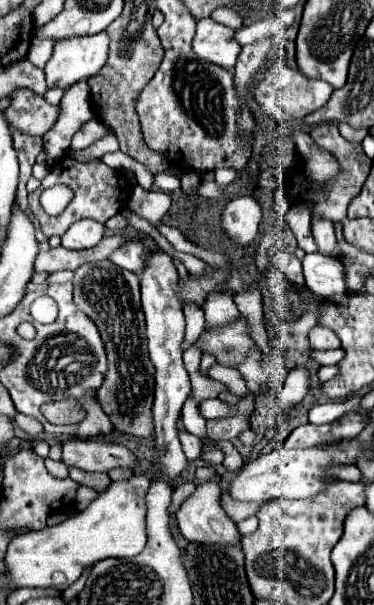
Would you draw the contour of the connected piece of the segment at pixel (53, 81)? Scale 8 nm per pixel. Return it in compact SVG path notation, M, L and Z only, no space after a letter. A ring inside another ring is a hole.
M105 31L91 35L91 37L69 37L69 39L59 39L55 43L53 55L49 63L45 65L45 75L47 75L47 85L49 87L63 87L69 89L77 81L85 81L93 75L99 73L99 69L107 61L107 51L109 51L109 35Z

